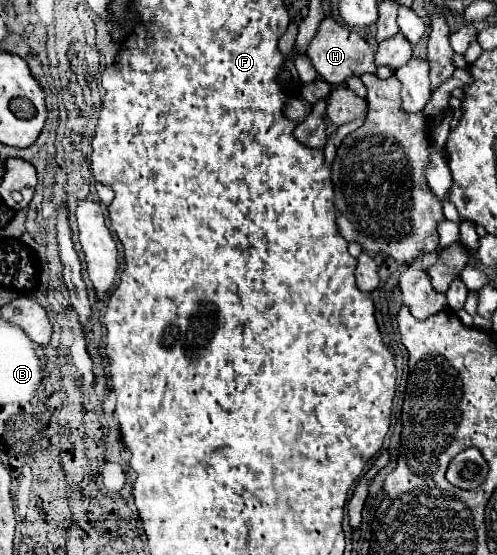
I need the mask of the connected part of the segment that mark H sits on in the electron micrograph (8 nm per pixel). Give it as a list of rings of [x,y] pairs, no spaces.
[[[325,18],[315,34],[315,38],[311,40],[307,54],[315,66],[315,70],[321,74],[323,80],[327,80],[329,84],[343,84],[349,76],[357,74],[365,74],[365,72],[377,72],[377,64],[375,64],[375,52],[371,50],[371,46],[367,44],[367,40],[349,30],[347,26],[341,26],[339,22],[335,22],[333,18]]]

